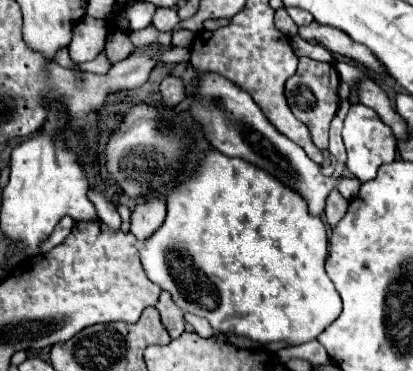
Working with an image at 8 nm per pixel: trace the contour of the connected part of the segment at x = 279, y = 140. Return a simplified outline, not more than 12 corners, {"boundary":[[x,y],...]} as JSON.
{"boundary":[[218,74],[192,102],[206,138],[248,160],[324,214],[334,188],[349,201],[348,176],[324,176],[280,134],[248,92]]}

